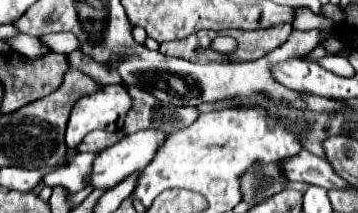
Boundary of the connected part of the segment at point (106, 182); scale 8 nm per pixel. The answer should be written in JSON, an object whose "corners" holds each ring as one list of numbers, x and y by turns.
{"corners":[[140,130,136,134,124,136,114,146,98,152,86,178,86,188,108,190,130,174,142,170,142,166,150,162,154,150,158,150,164,138,166,134,162,130]]}

